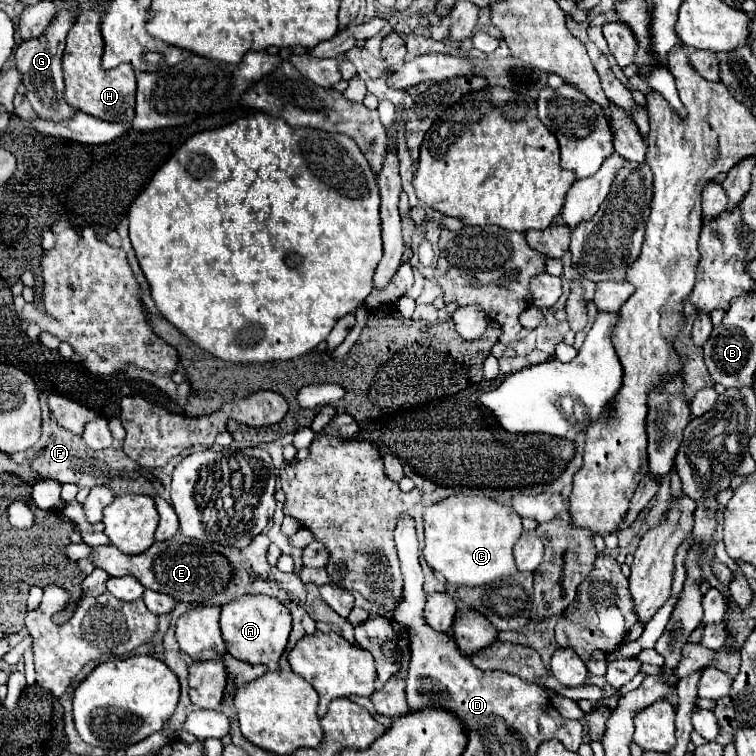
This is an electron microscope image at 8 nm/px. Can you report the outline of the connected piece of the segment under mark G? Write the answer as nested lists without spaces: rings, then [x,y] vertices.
[[[58,10],[56,18],[52,20],[48,30],[40,38],[22,40],[14,52],[16,66],[22,72],[22,76],[24,76],[22,82],[28,90],[26,96],[40,120],[62,122],[62,120],[68,120],[70,116],[74,116],[74,112],[78,112],[74,106],[66,104],[64,78],[62,78],[62,54],[64,54],[64,46],[66,46],[66,34],[68,34],[72,22],[74,22],[74,12]]]

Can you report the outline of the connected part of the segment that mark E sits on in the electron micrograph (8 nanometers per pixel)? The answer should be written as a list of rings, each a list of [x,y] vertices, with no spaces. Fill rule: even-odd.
[[[168,540],[168,542],[154,542],[146,552],[138,556],[126,556],[118,552],[114,546],[98,546],[94,548],[94,554],[90,554],[90,560],[106,570],[110,576],[128,576],[132,574],[138,578],[146,588],[168,594],[178,602],[202,602],[206,596],[214,596],[218,592],[226,590],[226,584],[230,582],[230,576],[234,576],[230,568],[230,560],[218,552],[210,552],[200,544],[190,544],[190,542],[178,542],[178,540]]]

